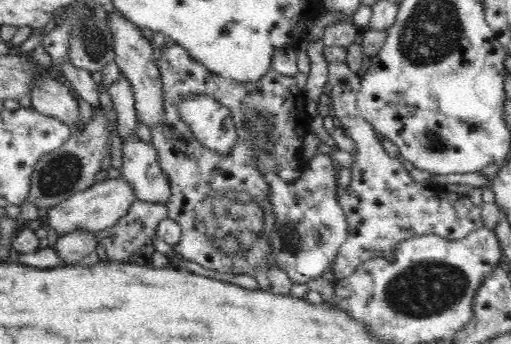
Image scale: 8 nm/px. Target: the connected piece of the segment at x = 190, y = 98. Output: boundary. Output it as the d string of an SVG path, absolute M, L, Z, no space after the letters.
M186 93L175 105L181 122L204 147L222 156L232 152L238 133L227 106L210 93Z

